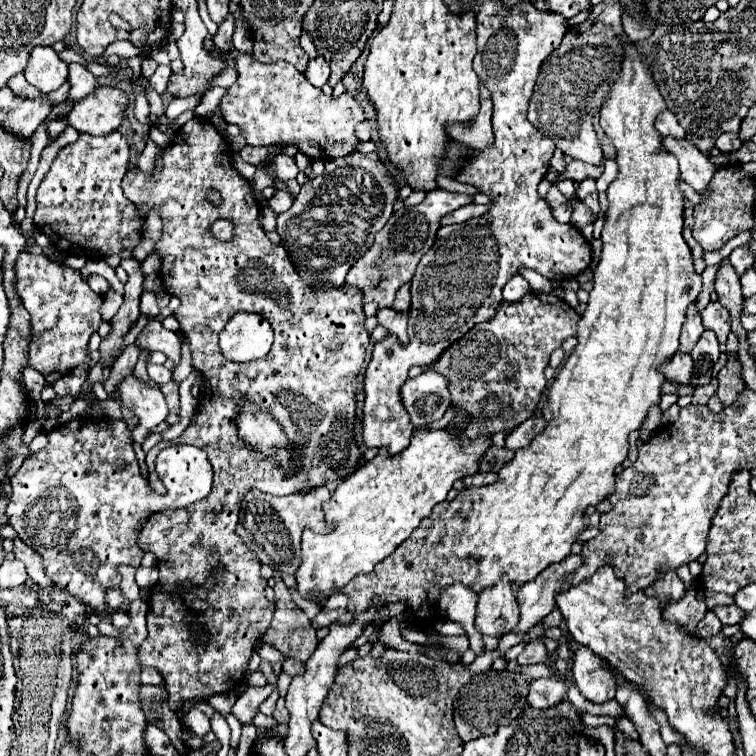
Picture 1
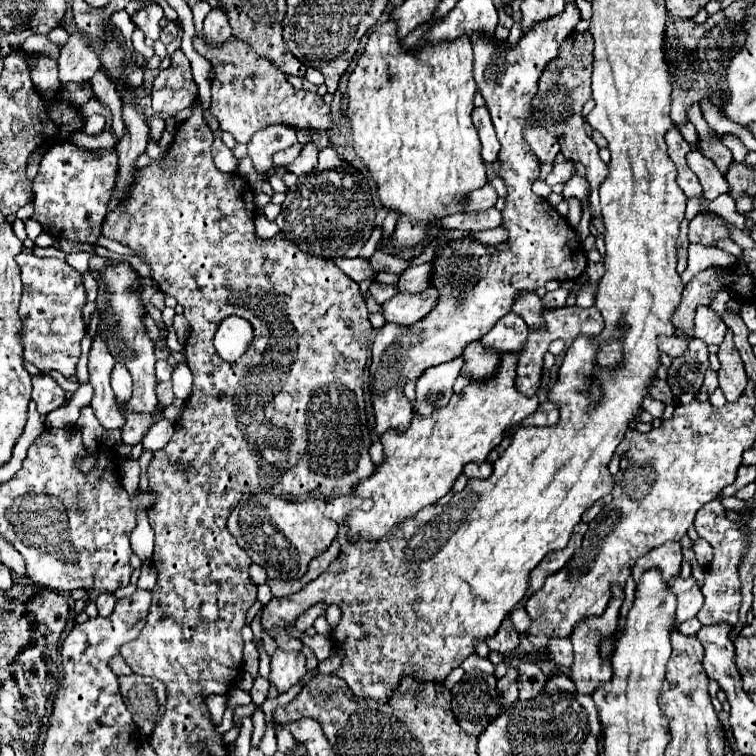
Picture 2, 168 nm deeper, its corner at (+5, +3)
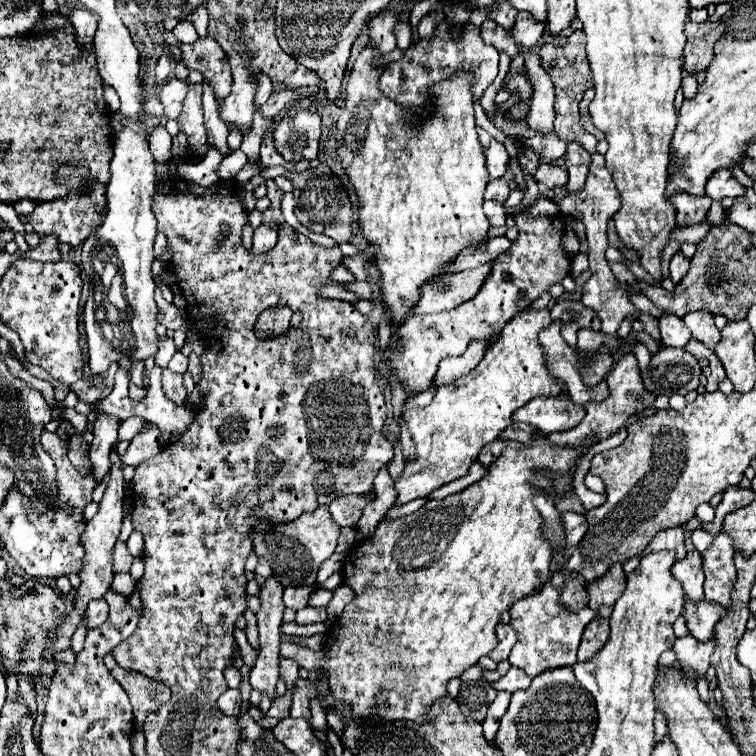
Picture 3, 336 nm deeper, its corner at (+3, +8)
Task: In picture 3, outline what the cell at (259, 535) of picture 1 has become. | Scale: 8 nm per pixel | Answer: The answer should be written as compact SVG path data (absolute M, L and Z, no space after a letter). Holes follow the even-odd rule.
M318 506L314 512L304 512L298 520L286 524L272 524L266 518L256 518L256 522L258 524L250 532L254 552L268 560L274 576L278 576L278 582L282 586L312 586L316 582L318 566L334 554L340 534L328 506Z

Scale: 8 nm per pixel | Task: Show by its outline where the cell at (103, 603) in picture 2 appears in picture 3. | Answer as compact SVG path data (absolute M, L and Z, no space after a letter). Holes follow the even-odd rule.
M90 600L88 604L88 628L100 626L108 616L108 608L106 608L106 600Z

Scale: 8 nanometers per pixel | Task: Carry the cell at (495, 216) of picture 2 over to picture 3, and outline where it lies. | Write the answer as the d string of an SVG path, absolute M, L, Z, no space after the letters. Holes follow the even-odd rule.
M485 200L483 210L486 211L486 216L492 226L504 226L506 224L506 212L504 206L492 200Z

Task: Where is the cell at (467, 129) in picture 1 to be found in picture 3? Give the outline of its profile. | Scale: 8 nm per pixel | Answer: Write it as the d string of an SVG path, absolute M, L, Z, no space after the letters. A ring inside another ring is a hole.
M478 126L478 136L480 142L484 146L484 154L486 154L486 166L490 172L490 178L500 178L504 176L506 168L508 168L508 152L504 148L502 142L498 142L496 138L492 138L484 128Z

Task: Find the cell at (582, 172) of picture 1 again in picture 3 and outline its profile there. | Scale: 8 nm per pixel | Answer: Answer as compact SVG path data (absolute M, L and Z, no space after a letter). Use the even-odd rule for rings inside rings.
M542 162L534 174L534 180L546 184L548 188L556 188L556 186L564 186L568 182L568 172L564 166Z

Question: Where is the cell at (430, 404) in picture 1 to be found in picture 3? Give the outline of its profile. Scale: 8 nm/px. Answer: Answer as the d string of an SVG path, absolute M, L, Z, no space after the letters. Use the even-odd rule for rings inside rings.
M474 340L474 342L470 342L468 350L462 356L444 358L438 364L438 372L434 376L434 386L440 388L440 386L446 386L446 384L452 384L454 380L466 376L472 368L476 368L478 362L484 358L486 344L488 344L486 340Z

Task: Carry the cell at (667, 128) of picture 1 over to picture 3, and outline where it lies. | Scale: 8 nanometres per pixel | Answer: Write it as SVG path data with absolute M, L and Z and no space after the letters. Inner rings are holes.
M676 192L674 198L670 198L676 208L676 222L678 226L692 226L706 218L706 212L712 204L710 196L690 196L688 192Z

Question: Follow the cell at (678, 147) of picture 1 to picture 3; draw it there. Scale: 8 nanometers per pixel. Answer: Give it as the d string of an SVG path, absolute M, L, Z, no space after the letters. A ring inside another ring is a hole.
M722 168L718 172L714 172L714 176L706 182L706 194L712 198L712 200L722 200L724 196L742 196L746 192L744 186L740 186L736 182L736 178L730 174L730 170Z

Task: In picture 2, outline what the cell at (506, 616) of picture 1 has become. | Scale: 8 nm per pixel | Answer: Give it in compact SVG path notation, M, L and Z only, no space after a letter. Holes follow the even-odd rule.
M506 617L504 621L502 621L502 625L500 625L500 629L498 629L498 633L496 633L496 637L490 637L488 641L488 647L490 647L490 651L498 651L498 653L502 653L502 655L510 655L510 653L514 653L516 649L518 649L518 645L520 645L520 633L516 631L516 627L510 623L510 619Z

